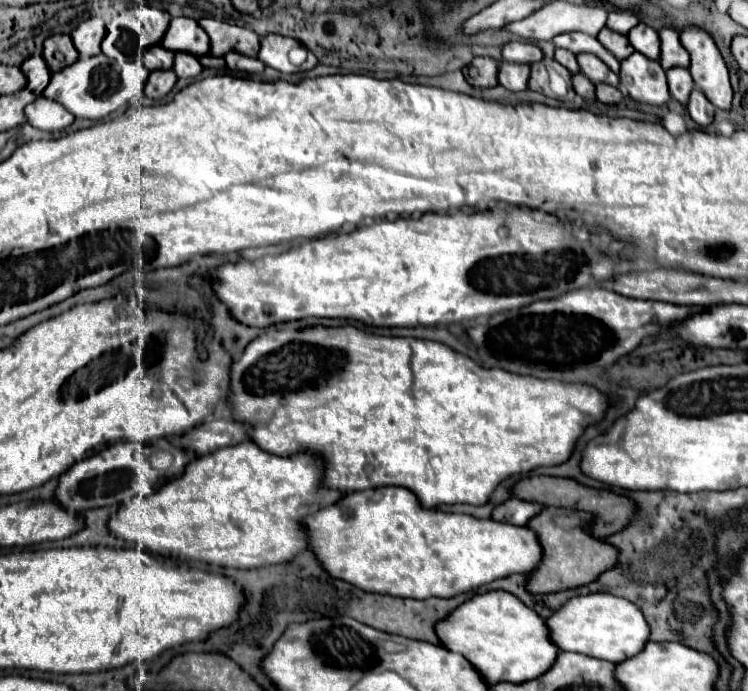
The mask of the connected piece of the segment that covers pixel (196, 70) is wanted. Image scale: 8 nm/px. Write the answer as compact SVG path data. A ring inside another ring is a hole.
M179 51L179 53L175 53L173 71L177 73L177 77L197 77L203 71L203 67L195 55Z

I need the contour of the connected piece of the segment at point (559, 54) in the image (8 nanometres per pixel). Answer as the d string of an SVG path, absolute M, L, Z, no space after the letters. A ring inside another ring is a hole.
M557 49L557 51L555 51L555 59L557 59L563 67L567 67L571 73L577 73L577 71L579 71L579 63L577 63L577 59L575 59L575 55L573 55L571 51L567 51L567 49Z

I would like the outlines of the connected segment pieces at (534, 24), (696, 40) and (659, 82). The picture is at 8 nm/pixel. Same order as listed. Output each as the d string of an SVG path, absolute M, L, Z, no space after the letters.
M551 1L543 9L525 17L523 21L511 23L507 29L521 35L523 39L543 41L569 31L583 31L595 37L605 27L605 23L607 11L603 7Z
M687 25L681 31L681 43L691 55L691 77L705 97L719 109L731 109L731 83L725 61L707 31Z
M633 53L621 61L621 85L629 91L631 99L651 105L663 105L671 99L667 89L665 71L659 61L651 61L641 53Z

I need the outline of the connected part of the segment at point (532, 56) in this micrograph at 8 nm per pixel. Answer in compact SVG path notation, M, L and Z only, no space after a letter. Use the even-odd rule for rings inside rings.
M511 41L503 45L503 59L509 63L535 63L537 57L543 57L543 53L535 43Z

